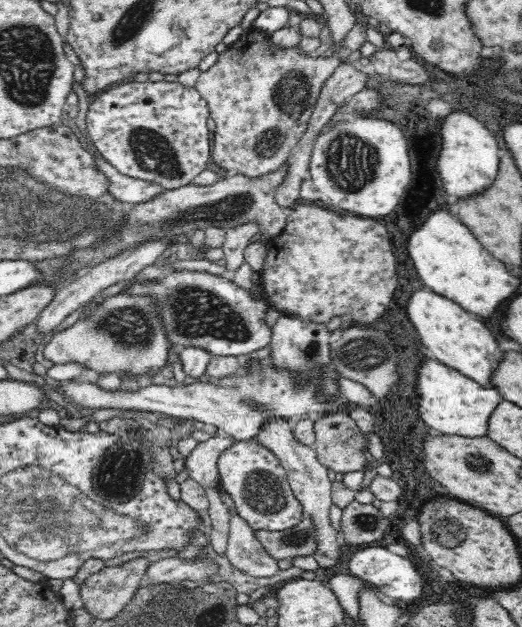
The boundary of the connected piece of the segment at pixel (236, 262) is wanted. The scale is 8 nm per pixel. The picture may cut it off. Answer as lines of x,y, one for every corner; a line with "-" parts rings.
255,220
225,230
225,242
221,247
224,251
227,270
236,271
240,268
244,262
244,250
250,244
252,236
259,230
261,228

